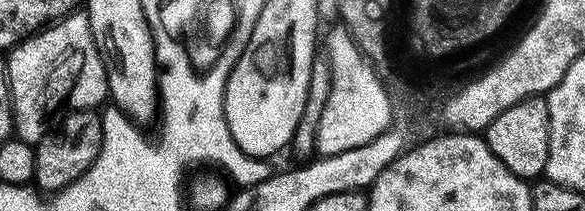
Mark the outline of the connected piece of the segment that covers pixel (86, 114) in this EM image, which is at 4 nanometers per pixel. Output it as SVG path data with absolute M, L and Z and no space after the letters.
M72 111L63 118L64 122L53 124L48 136L35 146L36 180L35 188L44 195L55 195L87 173L98 159L104 142L104 119L96 111Z

